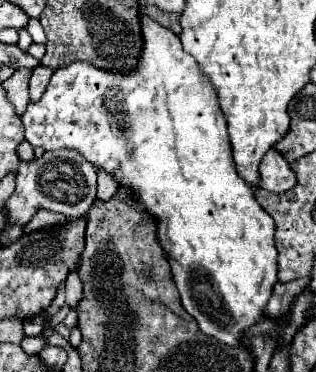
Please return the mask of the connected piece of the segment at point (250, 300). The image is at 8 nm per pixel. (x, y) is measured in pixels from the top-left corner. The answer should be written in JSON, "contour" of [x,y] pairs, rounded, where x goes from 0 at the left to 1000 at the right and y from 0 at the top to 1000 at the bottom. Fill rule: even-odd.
{"contour":[[[453,43],[446,59],[453,59],[459,124],[453,124],[453,145],[446,145],[434,188],[408,204],[383,204],[383,199],[332,194],[332,188],[320,188],[294,172],[275,172],[275,167],[231,167],[231,172],[212,172],[212,177],[174,188],[168,204],[161,204],[161,220],[155,220],[155,237],[142,242],[130,269],[117,269],[117,280],[92,280],[79,306],[73,306],[79,371],[104,392],[130,392],[142,403],[187,403],[187,398],[250,403],[269,419],[269,430],[282,430],[294,446],[351,462],[383,500],[415,500],[427,511],[427,532],[497,586],[503,651],[516,656],[522,677],[535,683],[547,753],[554,753],[560,780],[573,790],[579,828],[623,860],[642,898],[687,909],[699,925],[731,925],[744,935],[769,935],[775,887],[826,860],[832,833],[839,833],[839,823],[845,823],[845,812],[864,790],[864,774],[883,758],[877,753],[877,667],[870,667],[870,645],[864,645],[870,602],[864,602],[864,586],[813,548],[788,495],[769,478],[750,473],[737,419],[731,419],[731,387],[725,387],[725,366],[718,366],[718,328],[712,328],[712,317],[693,296],[687,253],[674,247],[674,231],[661,226],[661,215],[630,194],[617,156],[579,140],[560,91],[503,70],[497,59],[484,59],[465,43]]]}

